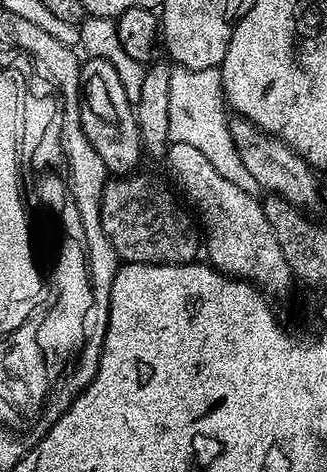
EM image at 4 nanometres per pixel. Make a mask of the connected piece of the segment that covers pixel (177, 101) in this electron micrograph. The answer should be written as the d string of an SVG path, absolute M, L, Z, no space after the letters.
M174 67L171 74L171 126L170 141L188 142L197 147L211 161L211 166L227 178L227 182L235 182L239 190L251 193L258 191L255 178L247 166L243 166L243 158L239 158L239 150L235 150L235 142L229 129L230 117L223 103L221 90L221 69L191 70L190 68Z

